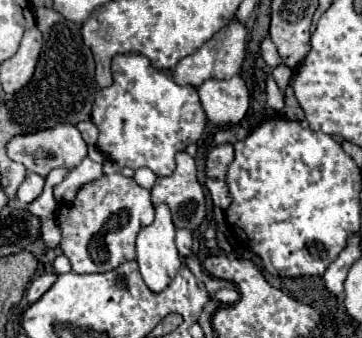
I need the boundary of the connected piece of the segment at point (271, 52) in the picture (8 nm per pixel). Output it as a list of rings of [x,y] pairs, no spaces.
[[[269,37],[263,39],[263,43],[261,43],[261,57],[263,57],[263,61],[265,61],[269,67],[277,67],[277,65],[281,63],[281,57],[277,55],[277,49],[275,49],[275,45],[271,43]]]

